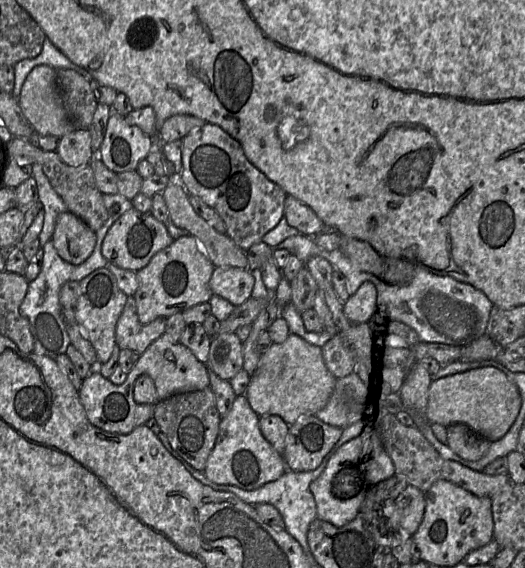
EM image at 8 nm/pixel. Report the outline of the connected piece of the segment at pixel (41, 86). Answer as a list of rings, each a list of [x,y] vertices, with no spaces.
[[[38,65],[31,70],[22,86],[18,104],[36,135],[54,135],[60,138],[77,129],[65,108],[56,70],[51,66]]]

